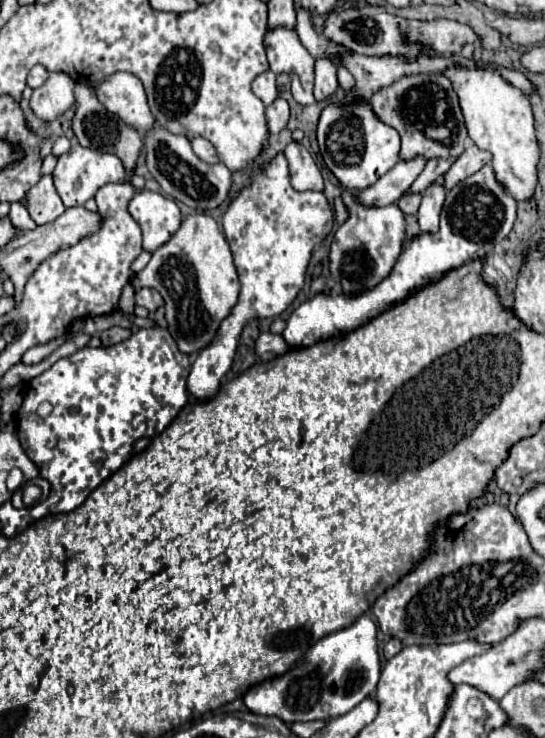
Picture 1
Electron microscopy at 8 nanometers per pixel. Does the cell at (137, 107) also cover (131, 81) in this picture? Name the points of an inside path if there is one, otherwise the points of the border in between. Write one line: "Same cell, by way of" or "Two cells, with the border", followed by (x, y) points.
Same cell, by way of (134, 94)

